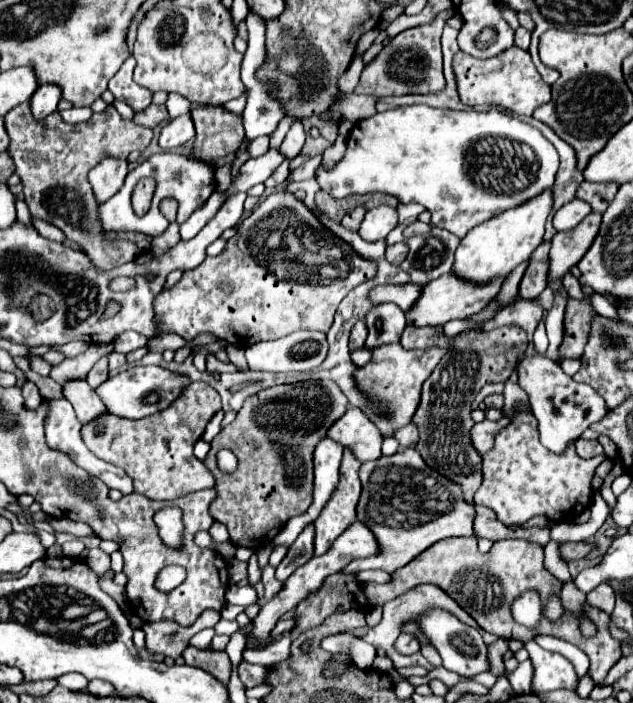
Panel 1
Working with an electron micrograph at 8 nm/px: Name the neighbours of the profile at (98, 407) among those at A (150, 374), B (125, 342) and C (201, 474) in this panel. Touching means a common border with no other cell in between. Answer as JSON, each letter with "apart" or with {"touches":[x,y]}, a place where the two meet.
{"A":{"touches":[100,399]},"B":"apart","C":{"touches":[95,418]}}

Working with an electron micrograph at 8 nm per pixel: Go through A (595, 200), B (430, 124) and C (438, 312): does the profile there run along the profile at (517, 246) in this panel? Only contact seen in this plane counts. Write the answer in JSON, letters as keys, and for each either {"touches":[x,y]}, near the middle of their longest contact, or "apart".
{"A":"apart","B":{"touches":[505,211]},"C":{"touches":[474,282]}}

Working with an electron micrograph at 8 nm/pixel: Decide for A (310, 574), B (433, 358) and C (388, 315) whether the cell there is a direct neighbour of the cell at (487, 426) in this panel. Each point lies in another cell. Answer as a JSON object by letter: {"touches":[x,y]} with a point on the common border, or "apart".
{"A":"apart","B":"apart","C":"apart"}

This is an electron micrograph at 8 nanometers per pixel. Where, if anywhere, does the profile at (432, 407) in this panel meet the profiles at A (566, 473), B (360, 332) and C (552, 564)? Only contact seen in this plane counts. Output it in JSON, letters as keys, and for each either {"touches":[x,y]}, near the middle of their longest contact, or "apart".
{"A":{"touches":[482,479]},"B":"apart","C":"apart"}

